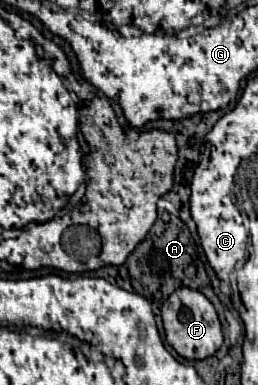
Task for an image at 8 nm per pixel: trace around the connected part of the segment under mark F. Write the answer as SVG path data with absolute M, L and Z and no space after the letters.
M191 288L175 290L163 304L163 326L167 342L175 348L175 352L187 360L203 360L209 358L223 344L223 326L219 316L205 294Z

